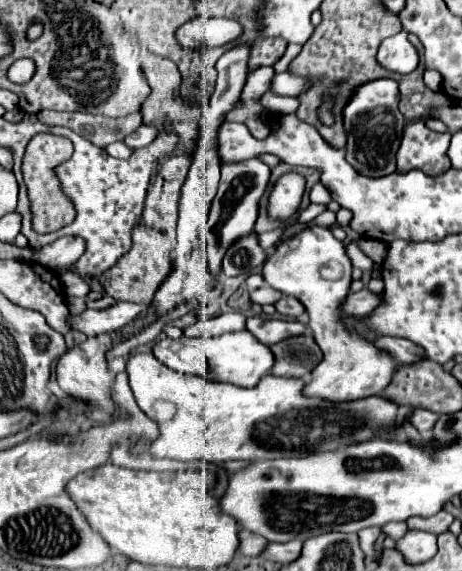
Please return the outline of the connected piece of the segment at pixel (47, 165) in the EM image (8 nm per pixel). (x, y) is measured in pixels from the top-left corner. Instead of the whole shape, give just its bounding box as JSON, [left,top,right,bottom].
[23,133,75,233]

